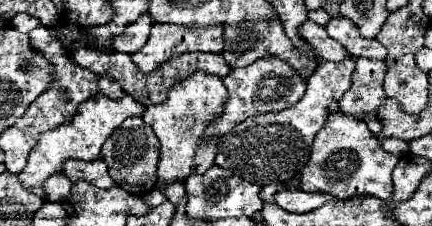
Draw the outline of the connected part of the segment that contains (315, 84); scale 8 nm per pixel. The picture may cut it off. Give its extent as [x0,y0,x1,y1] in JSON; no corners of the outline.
[216,58,356,187]

